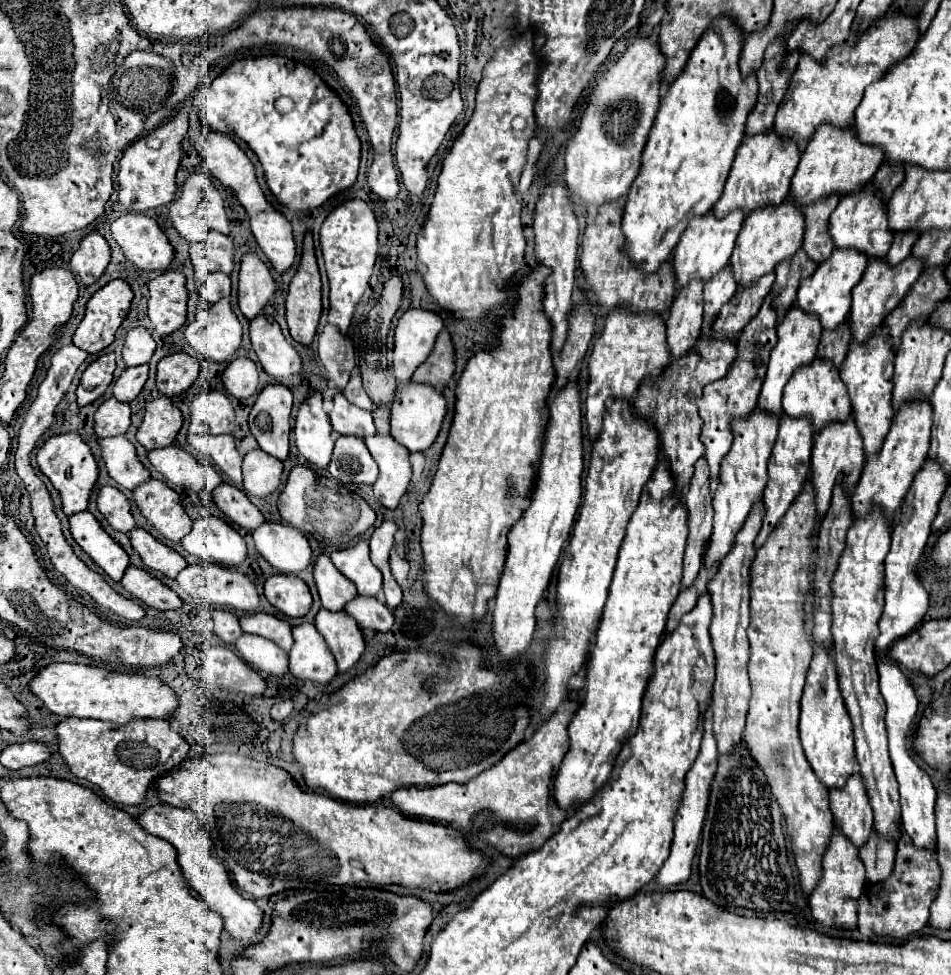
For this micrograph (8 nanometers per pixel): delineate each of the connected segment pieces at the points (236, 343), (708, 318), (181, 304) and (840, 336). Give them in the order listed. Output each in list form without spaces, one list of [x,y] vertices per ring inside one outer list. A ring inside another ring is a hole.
[[[225,299],[209,307],[209,323],[205,329],[201,329],[195,335],[191,335],[185,329],[185,337],[189,339],[189,345],[209,355],[213,361],[229,361],[235,355],[235,351],[241,347],[243,329],[239,319],[231,311],[229,299]]]
[[[729,267],[725,269],[725,273],[717,273],[717,277],[713,277],[713,281],[705,283],[705,287],[703,287],[703,297],[705,297],[703,321],[705,321],[705,327],[709,327],[713,323],[719,309],[727,301],[731,301],[735,291],[737,291],[737,283],[733,281],[733,277],[729,277]]]
[[[167,271],[149,283],[149,319],[159,335],[171,335],[187,321],[185,275]]]
[[[845,323],[841,329],[833,329],[833,333],[823,333],[817,357],[831,361],[835,367],[841,367],[847,357],[849,343],[849,325]]]

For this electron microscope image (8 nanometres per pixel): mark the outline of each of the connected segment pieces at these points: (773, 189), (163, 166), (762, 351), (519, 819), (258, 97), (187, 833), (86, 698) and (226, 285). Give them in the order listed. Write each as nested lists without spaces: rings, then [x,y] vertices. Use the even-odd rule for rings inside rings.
[[[773,131],[761,133],[757,137],[745,137],[735,155],[729,179],[725,183],[725,191],[713,207],[713,215],[719,219],[735,209],[741,209],[747,215],[751,211],[783,203],[789,197],[789,185],[791,177],[795,175],[797,163],[799,149],[793,149],[793,145],[781,145],[781,141],[773,137]]]
[[[183,105],[181,111],[165,125],[151,131],[147,137],[141,137],[139,141],[131,143],[121,161],[119,161],[119,203],[133,213],[145,213],[147,209],[155,209],[161,205],[169,205],[175,199],[177,185],[175,175],[181,161],[181,141],[187,135],[189,127],[189,111],[191,105]]]
[[[769,293],[759,309],[759,313],[753,317],[753,321],[741,331],[739,335],[739,349],[737,349],[737,359],[735,363],[729,367],[729,373],[715,383],[709,383],[703,389],[703,397],[699,399],[699,413],[703,419],[703,429],[701,429],[701,441],[705,445],[705,459],[709,463],[709,487],[711,487],[711,495],[715,495],[717,487],[719,487],[719,469],[721,469],[721,461],[723,457],[729,453],[731,445],[733,445],[733,431],[731,431],[731,423],[735,419],[745,419],[749,417],[755,407],[757,407],[757,397],[767,373],[767,363],[769,363],[769,353],[777,343],[777,335],[775,335],[775,325],[777,325],[777,313],[771,307],[771,299],[773,293]]]
[[[565,701],[565,705],[561,705],[561,709],[557,709],[557,713],[549,721],[545,721],[533,733],[531,739],[521,741],[499,763],[485,769],[483,773],[479,773],[471,781],[467,781],[463,785],[461,783],[447,783],[447,785],[429,787],[429,789],[403,787],[403,789],[397,789],[389,795],[391,803],[397,809],[401,809],[407,817],[439,821],[439,823],[447,823],[447,825],[453,825],[453,827],[461,827],[463,835],[473,845],[491,845],[493,849],[497,849],[507,859],[519,859],[523,853],[529,853],[531,849],[541,847],[549,837],[553,837],[559,831],[561,823],[567,819],[567,813],[557,807],[551,787],[553,787],[555,767],[561,765],[561,761],[563,761],[563,757],[569,749],[567,725],[569,725],[569,717],[573,717],[577,705],[579,703],[575,703],[575,701]]]
[[[277,55],[245,59],[227,67],[201,93],[203,93],[201,119],[213,131],[225,135],[233,133],[251,147],[251,151],[259,157],[263,165],[267,187],[281,205],[295,211],[309,211],[323,205],[333,195],[349,189],[357,181],[361,141],[355,133],[351,115],[347,107],[341,103],[341,99],[321,81],[321,77],[313,69],[305,65],[295,65]],[[283,95],[295,101],[293,111],[287,115],[279,115],[273,105],[275,99]]]
[[[151,805],[137,817],[137,823],[147,833],[157,835],[161,839],[167,839],[177,849],[177,863],[179,863],[187,883],[203,897],[207,909],[213,909],[215,913],[219,913],[223,917],[225,931],[231,937],[235,937],[235,939],[253,937],[253,933],[261,927],[261,911],[251,899],[241,897],[233,889],[233,885],[229,881],[229,873],[225,871],[225,867],[211,857],[211,853],[209,853],[211,839],[205,833],[203,825],[197,821],[197,817],[193,815],[193,811],[177,809],[171,805]]]
[[[51,663],[43,667],[31,681],[29,691],[43,701],[43,705],[59,717],[91,717],[109,721],[115,727],[129,723],[133,717],[161,717],[169,719],[177,707],[175,693],[159,679],[141,675],[123,675],[103,667],[89,667],[79,663]]]
[[[211,273],[205,283],[199,285],[199,295],[209,301],[217,303],[223,297],[229,297],[231,293],[231,279],[225,273]]]

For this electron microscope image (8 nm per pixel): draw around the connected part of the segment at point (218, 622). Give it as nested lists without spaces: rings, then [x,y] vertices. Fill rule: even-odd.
[[[215,609],[213,611],[213,621],[215,621],[215,635],[225,643],[225,645],[233,645],[241,635],[241,627],[239,627],[239,619],[235,613],[229,611],[221,611]]]

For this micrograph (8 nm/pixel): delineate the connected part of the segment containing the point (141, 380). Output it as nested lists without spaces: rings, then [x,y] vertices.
[[[147,365],[127,367],[113,385],[113,397],[121,403],[131,403],[147,381]]]

